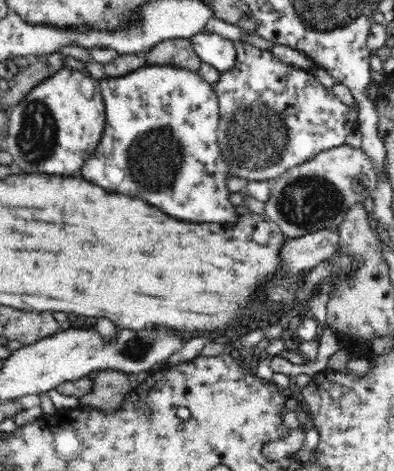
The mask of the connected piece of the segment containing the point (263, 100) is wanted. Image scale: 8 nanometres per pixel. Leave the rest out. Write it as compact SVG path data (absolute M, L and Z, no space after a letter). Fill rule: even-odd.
M236 40L234 41L236 48L236 63L231 67L230 71L223 71L220 74L219 80L214 83L214 91L218 96L219 105L219 126L218 126L218 138L219 147L221 147L223 153L223 159L225 163L229 165L231 174L241 178L246 178L248 181L271 181L280 177L286 170L303 164L307 160L315 158L320 152L329 150L345 144L347 136L356 132L360 126L358 121L358 105L354 104L353 107L345 105L330 89L322 86L317 80L317 77L310 72L310 70L295 68L285 63L279 62L279 59L275 58L275 55L267 50L261 50L247 42Z

